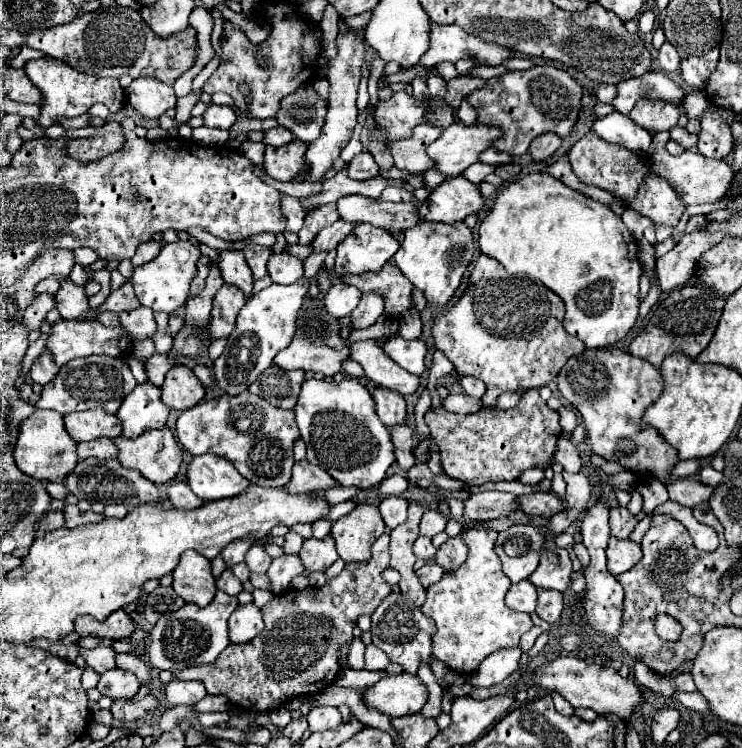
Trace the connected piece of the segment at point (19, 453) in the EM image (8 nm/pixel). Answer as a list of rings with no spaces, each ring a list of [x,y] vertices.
[[[37,409],[27,421],[23,421],[15,447],[15,463],[25,475],[41,481],[63,481],[69,473],[73,473],[77,461],[77,443],[67,435],[63,415]]]

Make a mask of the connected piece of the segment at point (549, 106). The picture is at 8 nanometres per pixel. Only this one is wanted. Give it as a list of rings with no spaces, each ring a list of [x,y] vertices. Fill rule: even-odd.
[[[539,65],[529,71],[509,71],[501,77],[489,79],[485,87],[473,91],[467,99],[479,113],[479,123],[499,125],[503,131],[495,149],[509,155],[523,155],[531,141],[543,133],[557,133],[567,137],[579,119],[583,87],[563,69]]]

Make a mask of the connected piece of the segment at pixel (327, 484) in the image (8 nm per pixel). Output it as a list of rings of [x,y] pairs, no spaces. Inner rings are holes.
[[[301,461],[301,463],[295,463],[293,477],[285,489],[291,495],[301,495],[301,493],[325,491],[335,485],[337,485],[337,481],[329,473],[325,473],[317,465],[311,465],[309,461]]]

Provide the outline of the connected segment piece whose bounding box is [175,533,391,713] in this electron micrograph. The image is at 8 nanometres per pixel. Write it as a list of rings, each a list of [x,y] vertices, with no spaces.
[[[383,533],[379,537],[379,543],[373,543],[371,547],[371,561],[363,563],[347,563],[345,569],[341,571],[339,577],[327,581],[323,587],[307,587],[303,591],[297,589],[287,589],[283,595],[275,595],[263,609],[263,621],[265,629],[259,633],[253,641],[243,643],[243,645],[229,645],[215,663],[209,665],[197,665],[183,669],[175,673],[179,679],[195,679],[201,681],[207,689],[209,695],[225,695],[229,703],[235,707],[247,709],[247,711],[257,711],[257,713],[269,713],[289,699],[303,697],[303,695],[313,695],[321,693],[327,689],[337,673],[339,673],[339,649],[343,645],[351,645],[353,639],[353,625],[359,615],[363,613],[373,613],[377,605],[391,593],[391,587],[381,579],[381,573],[389,567],[389,535]]]

